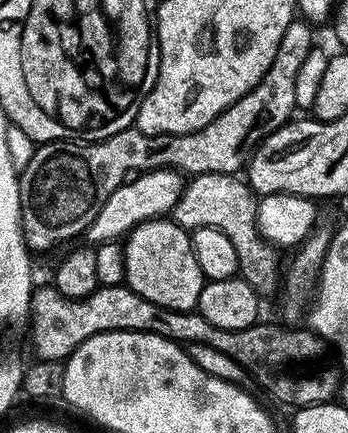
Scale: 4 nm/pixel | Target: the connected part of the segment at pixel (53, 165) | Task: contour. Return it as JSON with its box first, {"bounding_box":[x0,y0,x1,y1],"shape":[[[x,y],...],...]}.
{"bounding_box":[21,20,314,254],"shape":[[[295,20],[279,44],[279,56],[269,75],[243,100],[236,102],[207,128],[187,136],[147,136],[139,129],[124,130],[105,142],[82,144],[76,140],[51,142],[36,147],[21,180],[21,213],[25,242],[30,251],[45,254],[72,238],[88,235],[99,212],[134,175],[153,170],[176,170],[185,176],[199,174],[240,175],[249,165],[256,147],[294,121],[297,85],[313,54],[314,27]]]}

